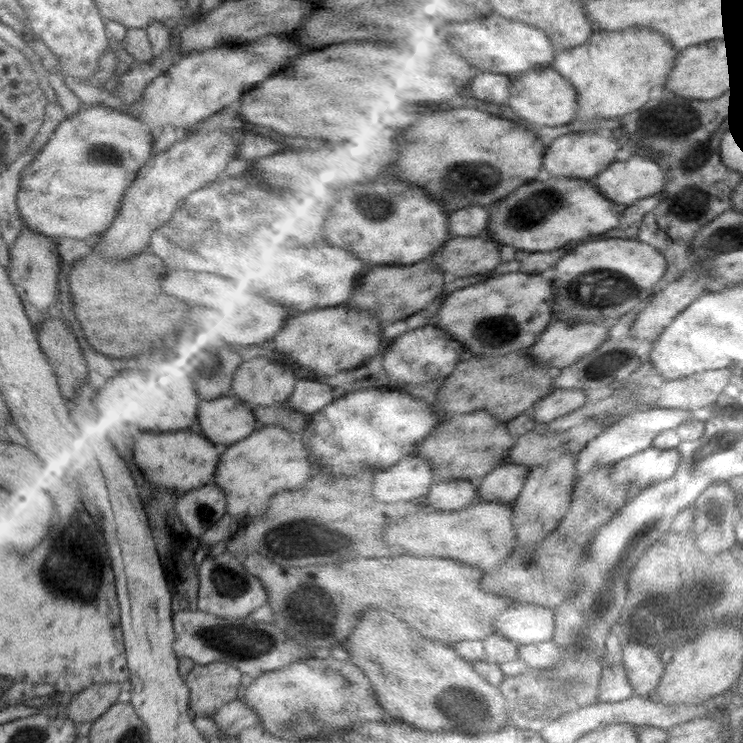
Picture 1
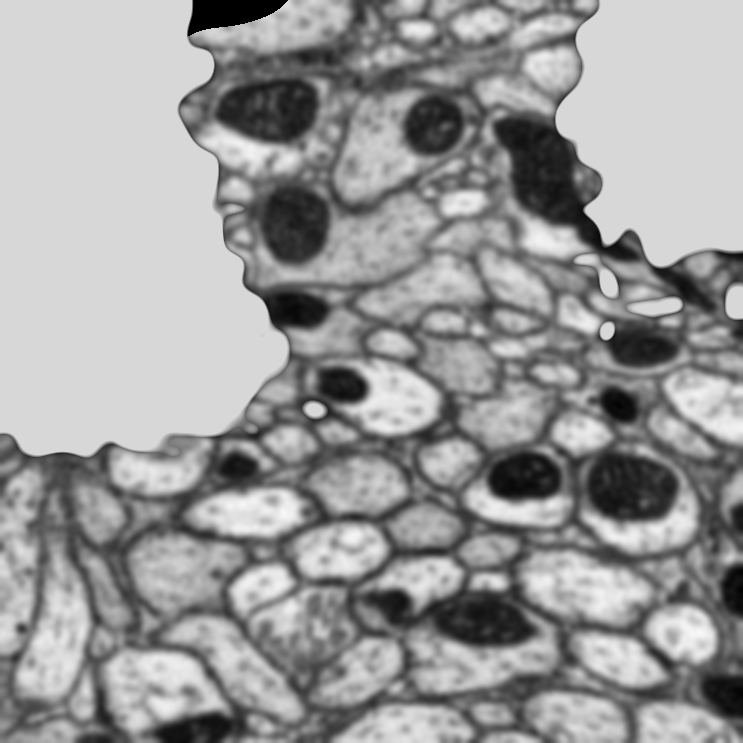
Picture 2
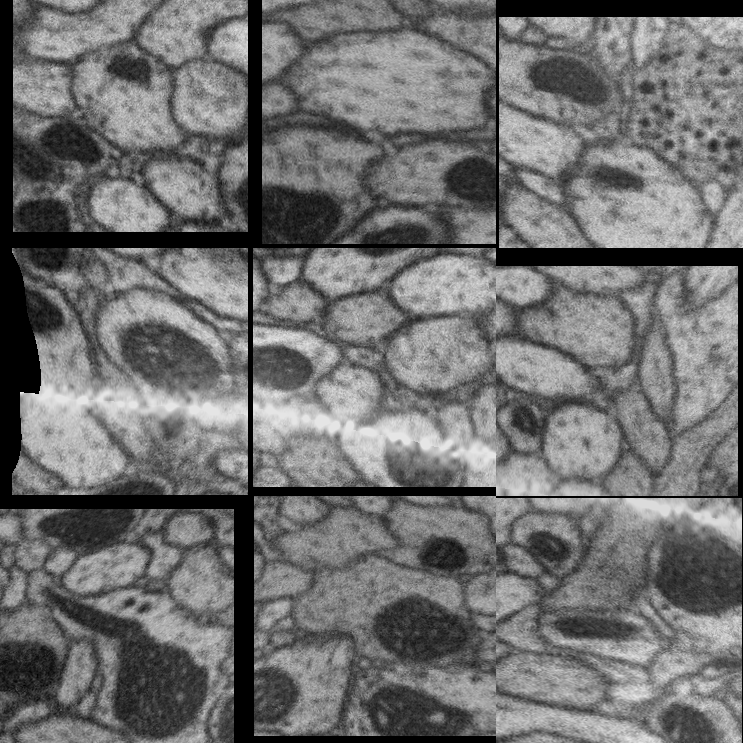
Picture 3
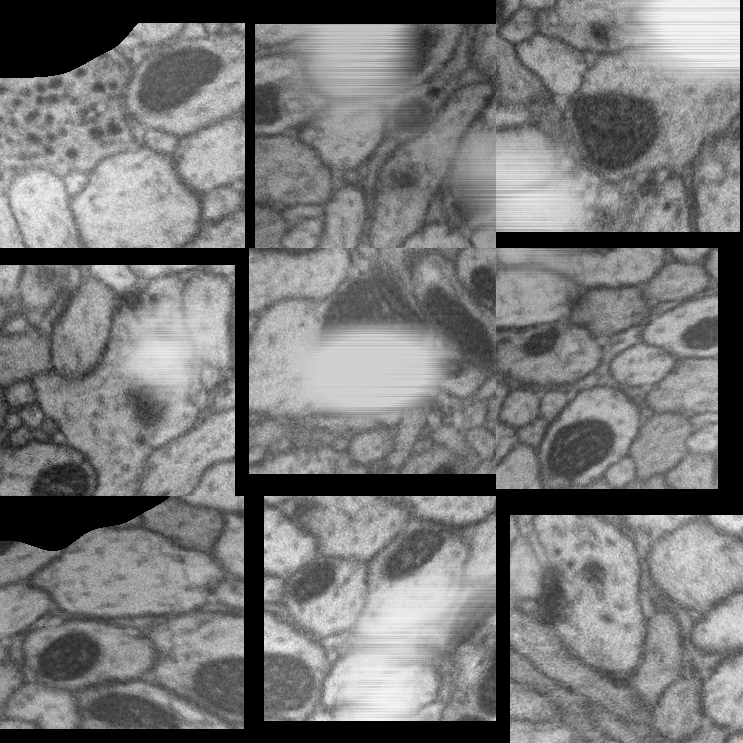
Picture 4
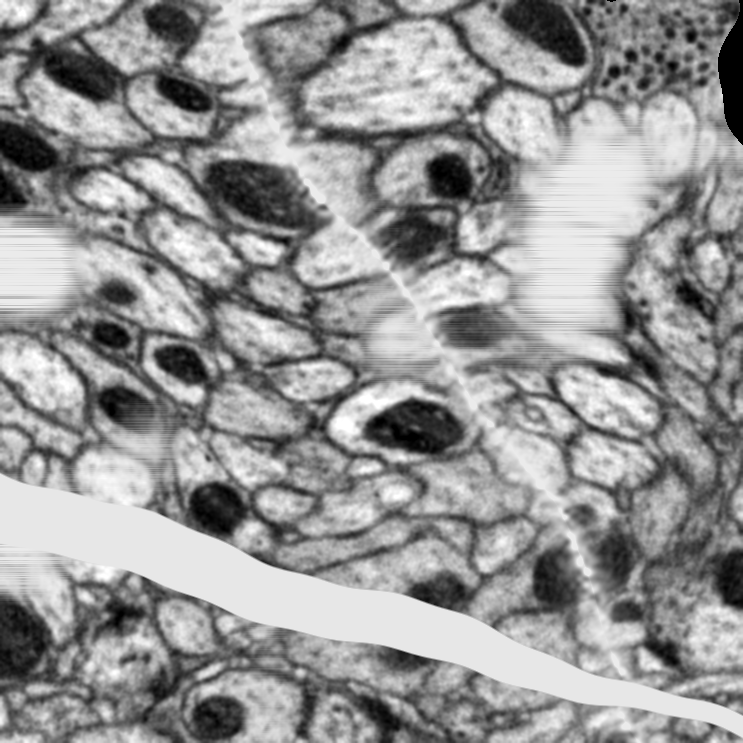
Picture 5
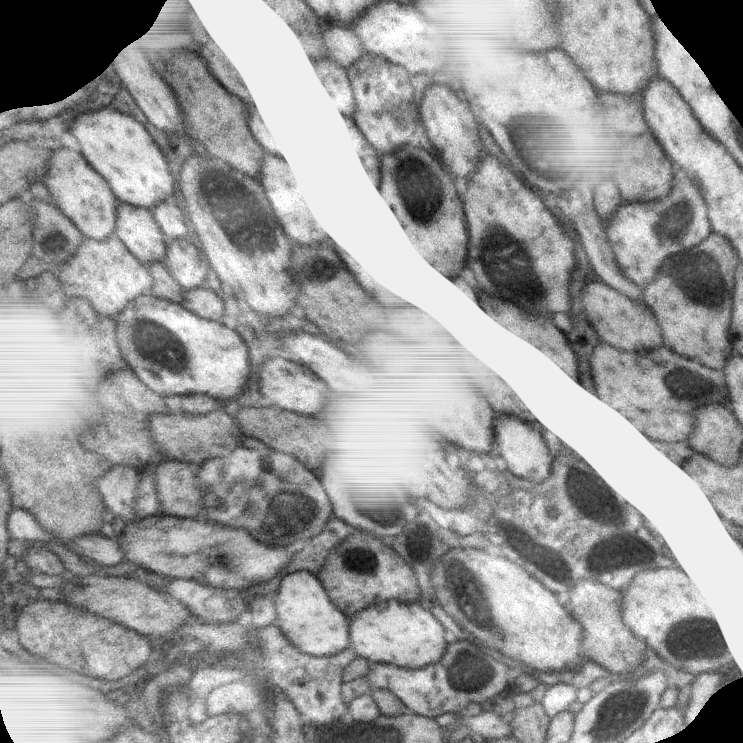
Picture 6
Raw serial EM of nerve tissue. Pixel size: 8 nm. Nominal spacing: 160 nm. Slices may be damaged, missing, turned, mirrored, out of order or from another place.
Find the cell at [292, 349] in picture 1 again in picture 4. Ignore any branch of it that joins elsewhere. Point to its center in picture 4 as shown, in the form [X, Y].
[556, 355]

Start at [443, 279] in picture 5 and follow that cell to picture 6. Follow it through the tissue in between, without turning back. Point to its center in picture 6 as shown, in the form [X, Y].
[303, 213]

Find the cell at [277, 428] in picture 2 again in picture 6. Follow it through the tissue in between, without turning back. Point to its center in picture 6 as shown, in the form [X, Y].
[183, 262]

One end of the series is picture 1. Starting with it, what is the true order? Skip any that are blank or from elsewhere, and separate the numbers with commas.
1, 2, 3, 4, 5, 6

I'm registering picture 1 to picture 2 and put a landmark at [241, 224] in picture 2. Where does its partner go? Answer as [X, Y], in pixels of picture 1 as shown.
[246, 630]

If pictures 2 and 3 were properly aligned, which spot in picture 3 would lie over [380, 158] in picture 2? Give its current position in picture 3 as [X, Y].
[318, 659]

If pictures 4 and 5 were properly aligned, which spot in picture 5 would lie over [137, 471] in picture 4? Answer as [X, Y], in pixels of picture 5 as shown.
[142, 735]

